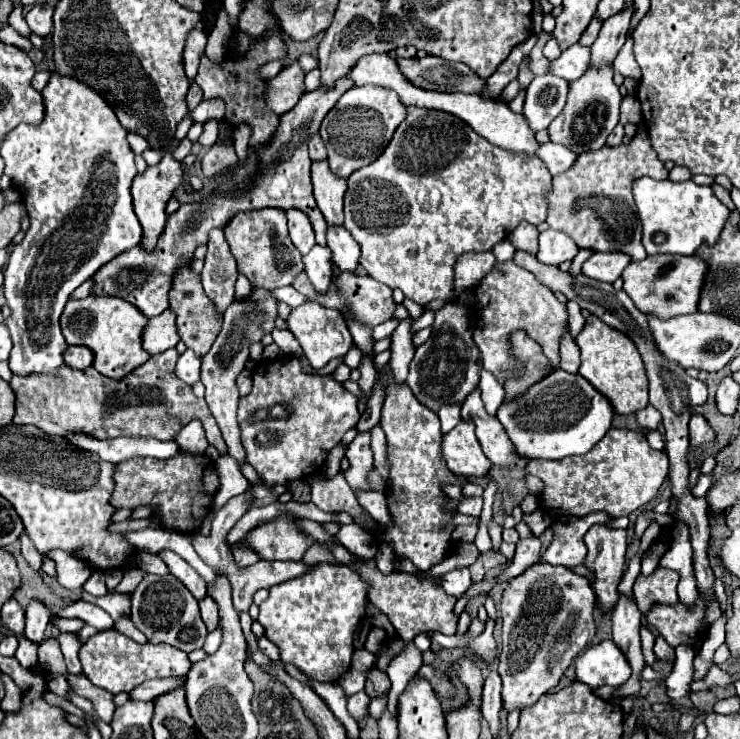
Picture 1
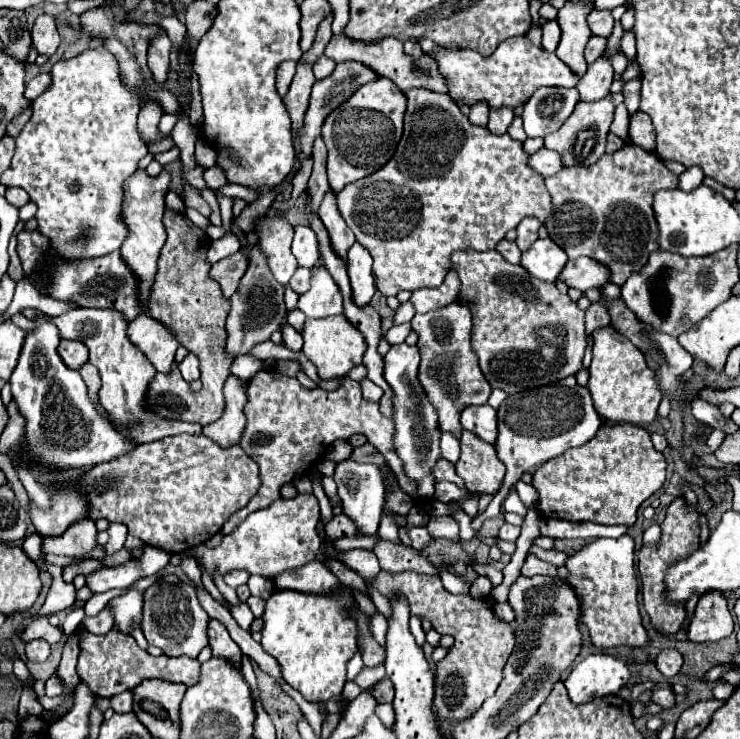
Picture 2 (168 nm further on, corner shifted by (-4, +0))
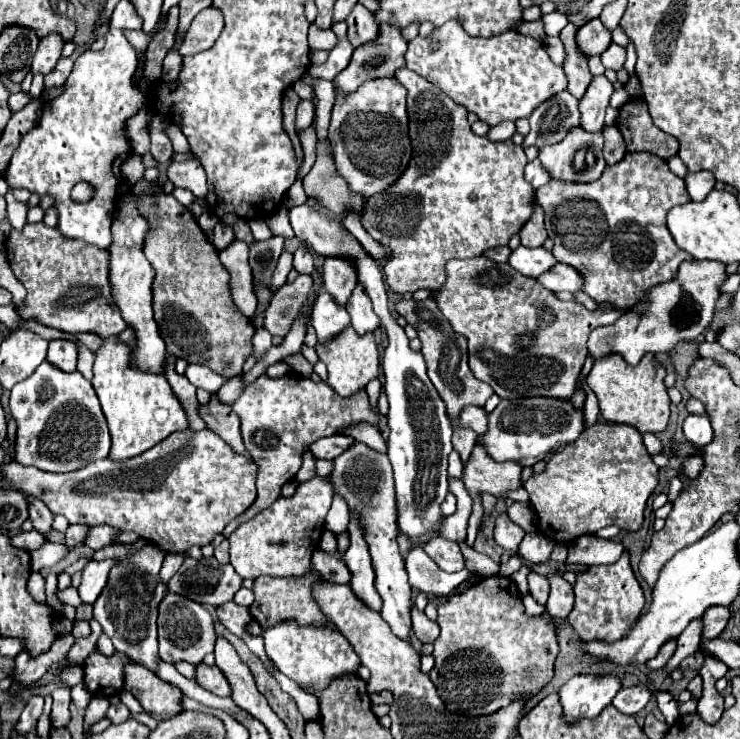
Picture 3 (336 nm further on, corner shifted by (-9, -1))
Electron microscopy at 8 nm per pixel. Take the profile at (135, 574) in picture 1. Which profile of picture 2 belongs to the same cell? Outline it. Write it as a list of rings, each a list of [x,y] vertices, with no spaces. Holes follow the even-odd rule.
[[[81,607],[72,610],[67,615],[62,625],[63,631],[67,636],[70,636],[74,632],[76,626],[78,626],[78,624],[84,619],[84,614],[85,614],[84,608]]]

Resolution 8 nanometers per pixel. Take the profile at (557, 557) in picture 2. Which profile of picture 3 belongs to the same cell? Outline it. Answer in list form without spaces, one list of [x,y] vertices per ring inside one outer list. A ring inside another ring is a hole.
[[[527,533],[519,545],[519,555],[531,563],[547,563],[551,559],[551,551],[555,541],[543,537],[543,533]]]

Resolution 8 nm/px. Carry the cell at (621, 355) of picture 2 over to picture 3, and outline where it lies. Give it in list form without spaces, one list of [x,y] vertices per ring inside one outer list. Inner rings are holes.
[[[617,353],[611,357],[599,357],[587,377],[587,385],[599,399],[599,409],[605,421],[633,425],[639,433],[659,433],[669,421],[669,395],[663,383],[665,367],[653,353],[645,353],[639,365],[627,365]]]

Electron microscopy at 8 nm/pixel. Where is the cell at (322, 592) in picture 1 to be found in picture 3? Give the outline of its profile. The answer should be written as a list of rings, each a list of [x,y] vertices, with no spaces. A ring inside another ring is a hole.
[[[281,621],[279,625],[273,625],[271,629],[263,631],[265,637],[265,651],[269,659],[277,665],[277,669],[287,675],[291,681],[295,681],[299,687],[307,687],[313,693],[319,693],[321,689],[327,689],[331,681],[355,673],[359,667],[359,657],[351,643],[345,641],[343,633],[339,629],[327,625],[327,623],[315,623],[315,625],[297,625],[295,621]]]

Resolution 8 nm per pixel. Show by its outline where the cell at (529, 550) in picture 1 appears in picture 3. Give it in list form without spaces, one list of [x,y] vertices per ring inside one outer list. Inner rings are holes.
[[[561,573],[547,575],[547,581],[551,585],[551,593],[549,593],[545,611],[555,619],[565,619],[573,609],[573,599],[575,599],[573,587],[571,587],[571,583],[567,583],[563,579]]]

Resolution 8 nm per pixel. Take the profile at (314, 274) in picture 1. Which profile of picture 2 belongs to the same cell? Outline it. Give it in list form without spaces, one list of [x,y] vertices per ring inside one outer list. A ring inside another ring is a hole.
[[[318,268],[314,272],[310,280],[310,290],[300,296],[298,308],[308,318],[326,318],[344,312],[340,288],[324,268]]]

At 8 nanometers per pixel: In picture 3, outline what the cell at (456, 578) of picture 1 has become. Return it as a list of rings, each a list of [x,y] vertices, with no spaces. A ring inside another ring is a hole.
[[[435,537],[427,545],[423,545],[423,549],[447,573],[455,573],[465,567],[463,553],[461,553],[459,545],[453,541],[447,541],[443,537]]]

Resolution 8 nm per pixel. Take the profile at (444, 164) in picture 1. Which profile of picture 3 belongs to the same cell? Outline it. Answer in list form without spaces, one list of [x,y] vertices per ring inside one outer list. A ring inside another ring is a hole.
[[[403,67],[397,71],[395,79],[407,89],[413,157],[399,181],[395,181],[387,193],[377,193],[367,199],[367,205],[361,213],[361,225],[375,241],[389,249],[387,261],[381,267],[385,273],[385,283],[389,283],[391,291],[401,295],[415,293],[417,289],[439,291],[443,281],[447,281],[445,265],[449,259],[473,257],[497,245],[507,245],[511,235],[517,233],[533,215],[535,191],[523,177],[523,169],[527,165],[523,147],[515,145],[511,139],[495,143],[487,137],[475,135],[467,121],[467,109],[451,101],[451,97],[417,73],[411,73]]]

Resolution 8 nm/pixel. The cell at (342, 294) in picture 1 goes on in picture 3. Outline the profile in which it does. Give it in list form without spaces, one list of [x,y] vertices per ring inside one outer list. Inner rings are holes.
[[[299,275],[293,283],[279,287],[275,299],[265,311],[265,329],[271,335],[285,337],[289,333],[293,319],[299,315],[303,303],[311,293],[311,283],[311,275]]]

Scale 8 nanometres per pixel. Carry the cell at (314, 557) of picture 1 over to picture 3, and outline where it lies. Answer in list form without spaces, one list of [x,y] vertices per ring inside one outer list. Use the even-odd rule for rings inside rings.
[[[485,577],[473,583],[461,595],[437,597],[437,615],[441,635],[433,643],[435,667],[431,669],[429,677],[449,711],[461,715],[489,715],[509,705],[519,693],[539,693],[553,677],[553,663],[559,653],[555,627],[543,617],[531,619],[523,613],[519,591],[509,577]]]

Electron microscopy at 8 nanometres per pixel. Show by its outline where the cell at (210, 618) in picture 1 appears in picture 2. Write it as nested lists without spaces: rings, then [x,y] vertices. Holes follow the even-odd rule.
[[[210,620],[210,624],[208,624],[208,638],[210,638],[212,654],[216,658],[222,658],[222,660],[234,664],[234,668],[242,666],[242,652],[238,648],[238,644],[234,644],[234,640],[230,638],[230,634],[226,632],[222,622]]]

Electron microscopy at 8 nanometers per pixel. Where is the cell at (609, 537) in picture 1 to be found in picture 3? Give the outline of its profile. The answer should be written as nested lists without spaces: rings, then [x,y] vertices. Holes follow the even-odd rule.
[[[625,549],[621,559],[611,565],[589,565],[585,571],[577,573],[573,585],[575,605],[569,613],[569,623],[575,627],[583,641],[607,641],[615,643],[629,633],[635,619],[643,613],[645,597],[639,581],[629,563],[629,551]]]

